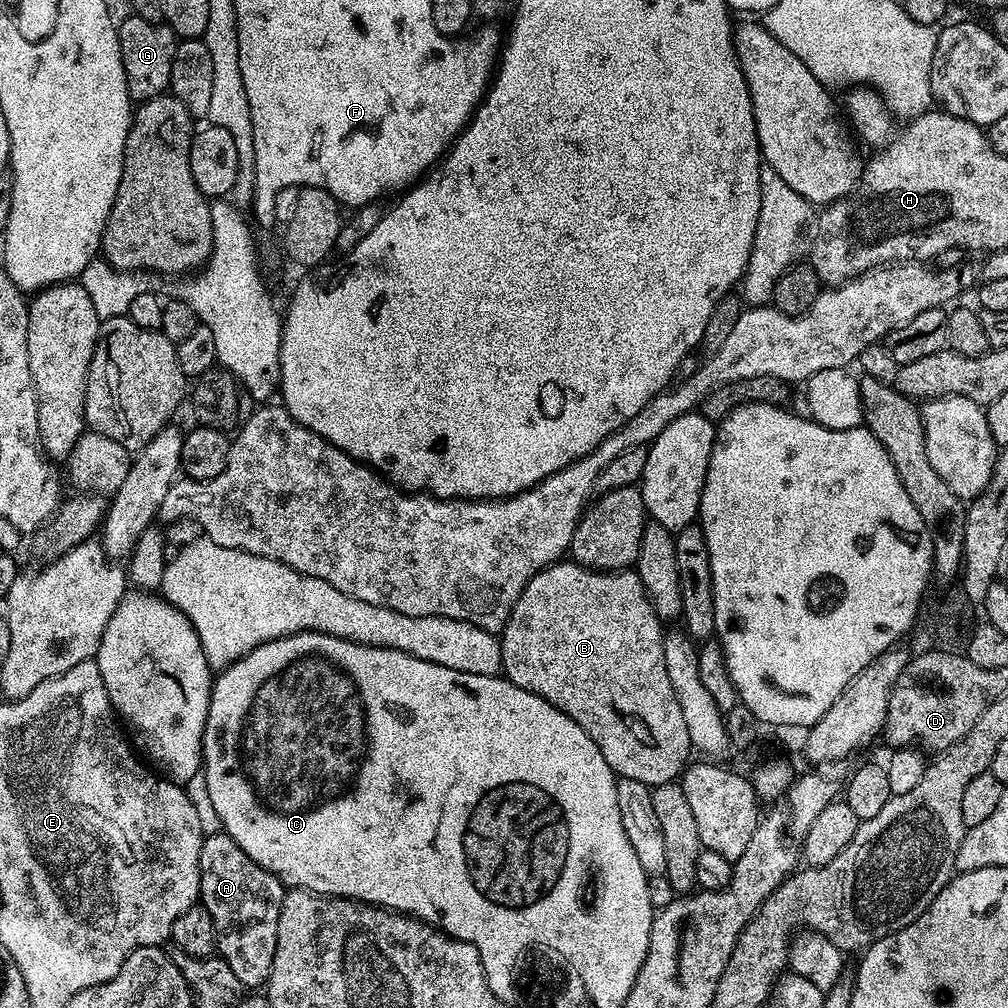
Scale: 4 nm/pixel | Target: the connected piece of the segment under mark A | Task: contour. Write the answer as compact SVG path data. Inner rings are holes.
M223 830L209 831L205 835L202 842L202 854L200 855L200 898L199 903L203 904L206 910L210 910L210 918L214 922L214 930L216 931L216 950L221 960L224 960L230 966L230 970L234 970L238 982L244 984L245 989L256 990L259 986L267 985L268 976L272 973L274 966L274 950L278 942L278 914L282 910L282 902L284 901L284 893L286 891L284 883L280 881L274 874L270 874L270 870L262 870L262 866L258 866L258 862L254 862L250 858L250 854L246 854L246 850L242 850L242 846L238 846L238 842L234 842L234 838L230 838L227 832Z

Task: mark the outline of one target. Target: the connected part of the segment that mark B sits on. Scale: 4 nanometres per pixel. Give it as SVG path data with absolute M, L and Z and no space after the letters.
M557 562L548 568L543 568L538 574L530 578L530 582L522 590L510 618L506 622L504 631L499 633L498 639L502 650L503 675L510 682L522 686L522 690L530 690L546 702L550 702L558 710L565 712L602 750L602 758L612 767L612 771L617 777L635 778L637 782L642 782L649 786L657 784L671 784L683 773L694 749L690 742L690 730L686 730L686 722L682 719L682 706L678 706L678 698L674 694L674 686L670 686L670 678L666 674L666 658L664 657L664 633L662 621L657 616L650 598L640 581L640 575L635 570L625 570L622 572L598 572L590 568L584 568L575 562Z

